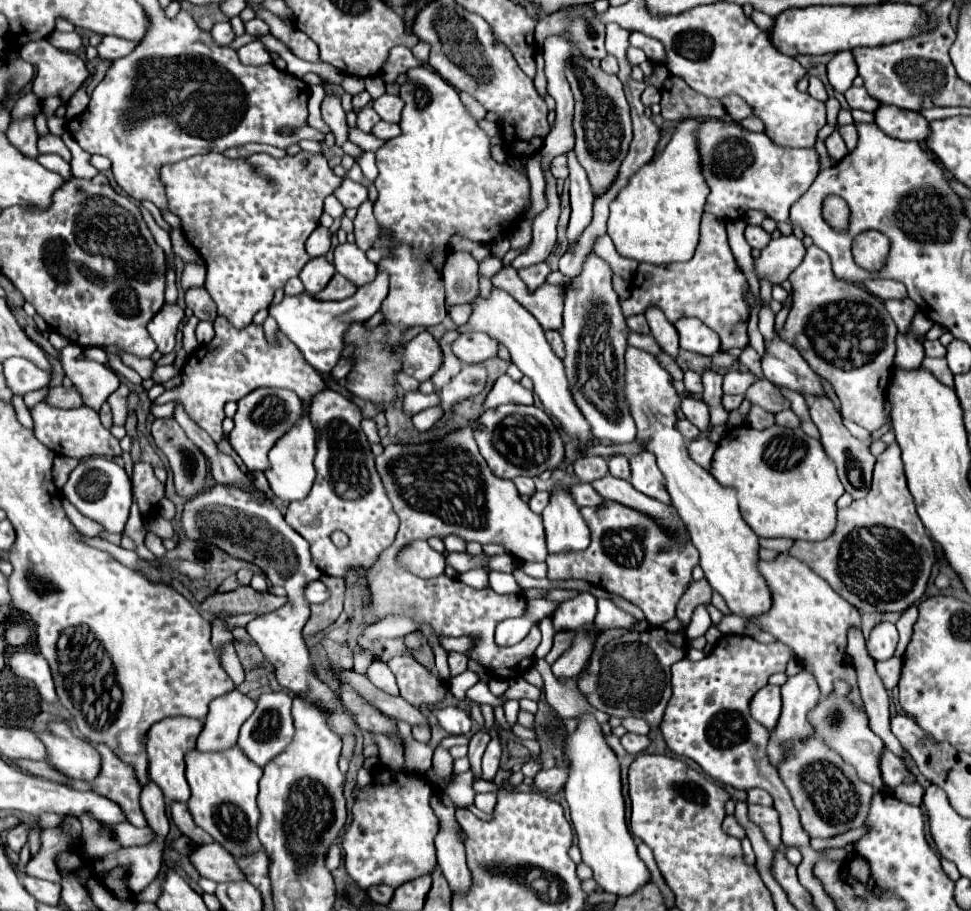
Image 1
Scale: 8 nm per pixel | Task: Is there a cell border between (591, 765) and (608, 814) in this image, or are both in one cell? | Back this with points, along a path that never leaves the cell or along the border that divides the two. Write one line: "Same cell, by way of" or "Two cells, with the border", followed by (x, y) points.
Same cell, by way of (594, 790)

